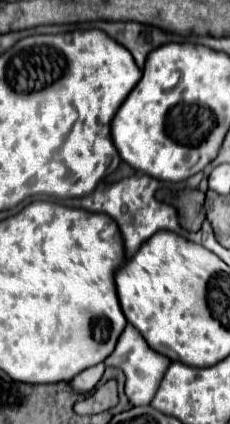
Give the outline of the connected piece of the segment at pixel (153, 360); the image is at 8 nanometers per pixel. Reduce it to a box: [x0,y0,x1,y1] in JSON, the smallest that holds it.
[104,324,170,406]

